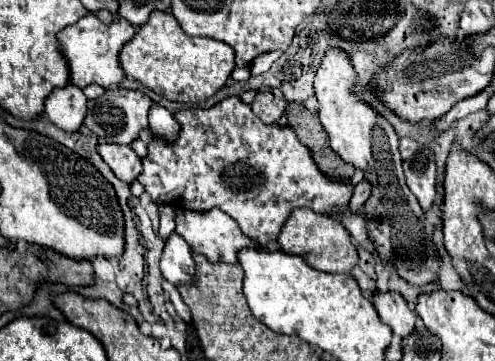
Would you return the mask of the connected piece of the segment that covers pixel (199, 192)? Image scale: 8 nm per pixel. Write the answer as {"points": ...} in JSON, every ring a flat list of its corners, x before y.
{"points":[[240,96,224,98,222,102,214,104,212,108,198,108,198,110,176,110,176,122,180,124,180,134,174,142,166,142,162,138,152,136,148,142,148,154,142,160,142,174,138,182,146,188,152,202,156,204,172,204,186,210,210,210,220,208,222,212,230,214,240,230,256,240,262,248,270,242,278,240,278,234,290,214,298,208,310,208,318,214,334,216,334,214,358,214,366,220,362,210,350,208,350,198,354,194,354,184,346,180,330,180,318,172,310,150,294,136,290,126,262,124,258,116,252,112,250,104,244,104]]}

